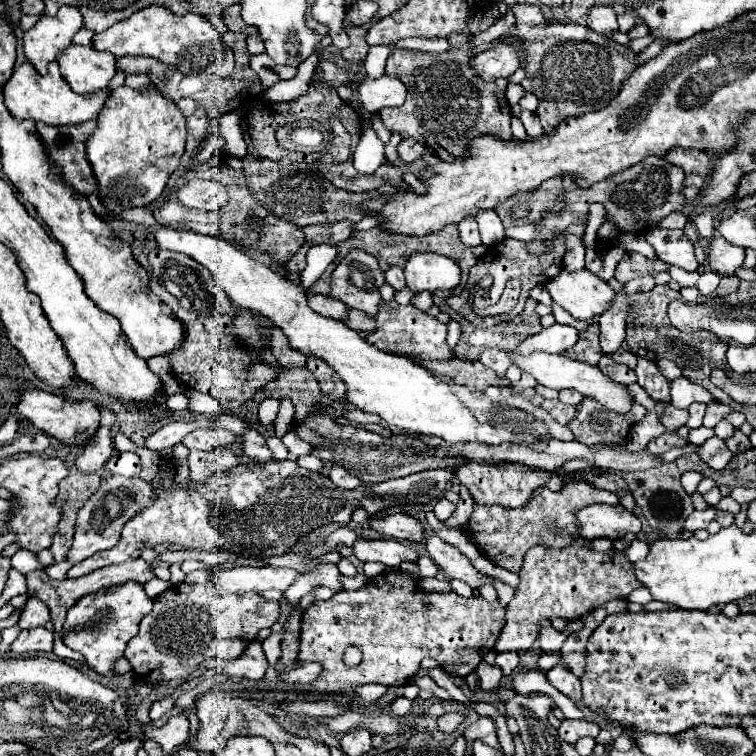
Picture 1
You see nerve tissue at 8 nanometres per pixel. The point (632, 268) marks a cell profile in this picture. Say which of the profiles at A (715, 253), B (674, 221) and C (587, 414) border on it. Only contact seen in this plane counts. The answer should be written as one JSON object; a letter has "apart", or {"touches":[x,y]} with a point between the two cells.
{"A":"apart","B":"apart","C":"apart"}

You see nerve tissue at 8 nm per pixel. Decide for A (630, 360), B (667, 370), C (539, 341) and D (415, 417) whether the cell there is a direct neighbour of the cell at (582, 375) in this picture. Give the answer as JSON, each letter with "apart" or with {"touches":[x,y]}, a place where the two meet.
{"A":"apart","B":"apart","C":{"touches":[534,352]},"D":"apart"}

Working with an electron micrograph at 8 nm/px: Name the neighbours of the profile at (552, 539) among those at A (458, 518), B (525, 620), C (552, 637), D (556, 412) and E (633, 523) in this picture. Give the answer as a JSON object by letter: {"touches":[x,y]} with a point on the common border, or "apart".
{"A":{"touches":[470,514]},"B":{"touches":[545,548]},"C":"apart","D":"apart","E":{"touches":[590,505]}}

